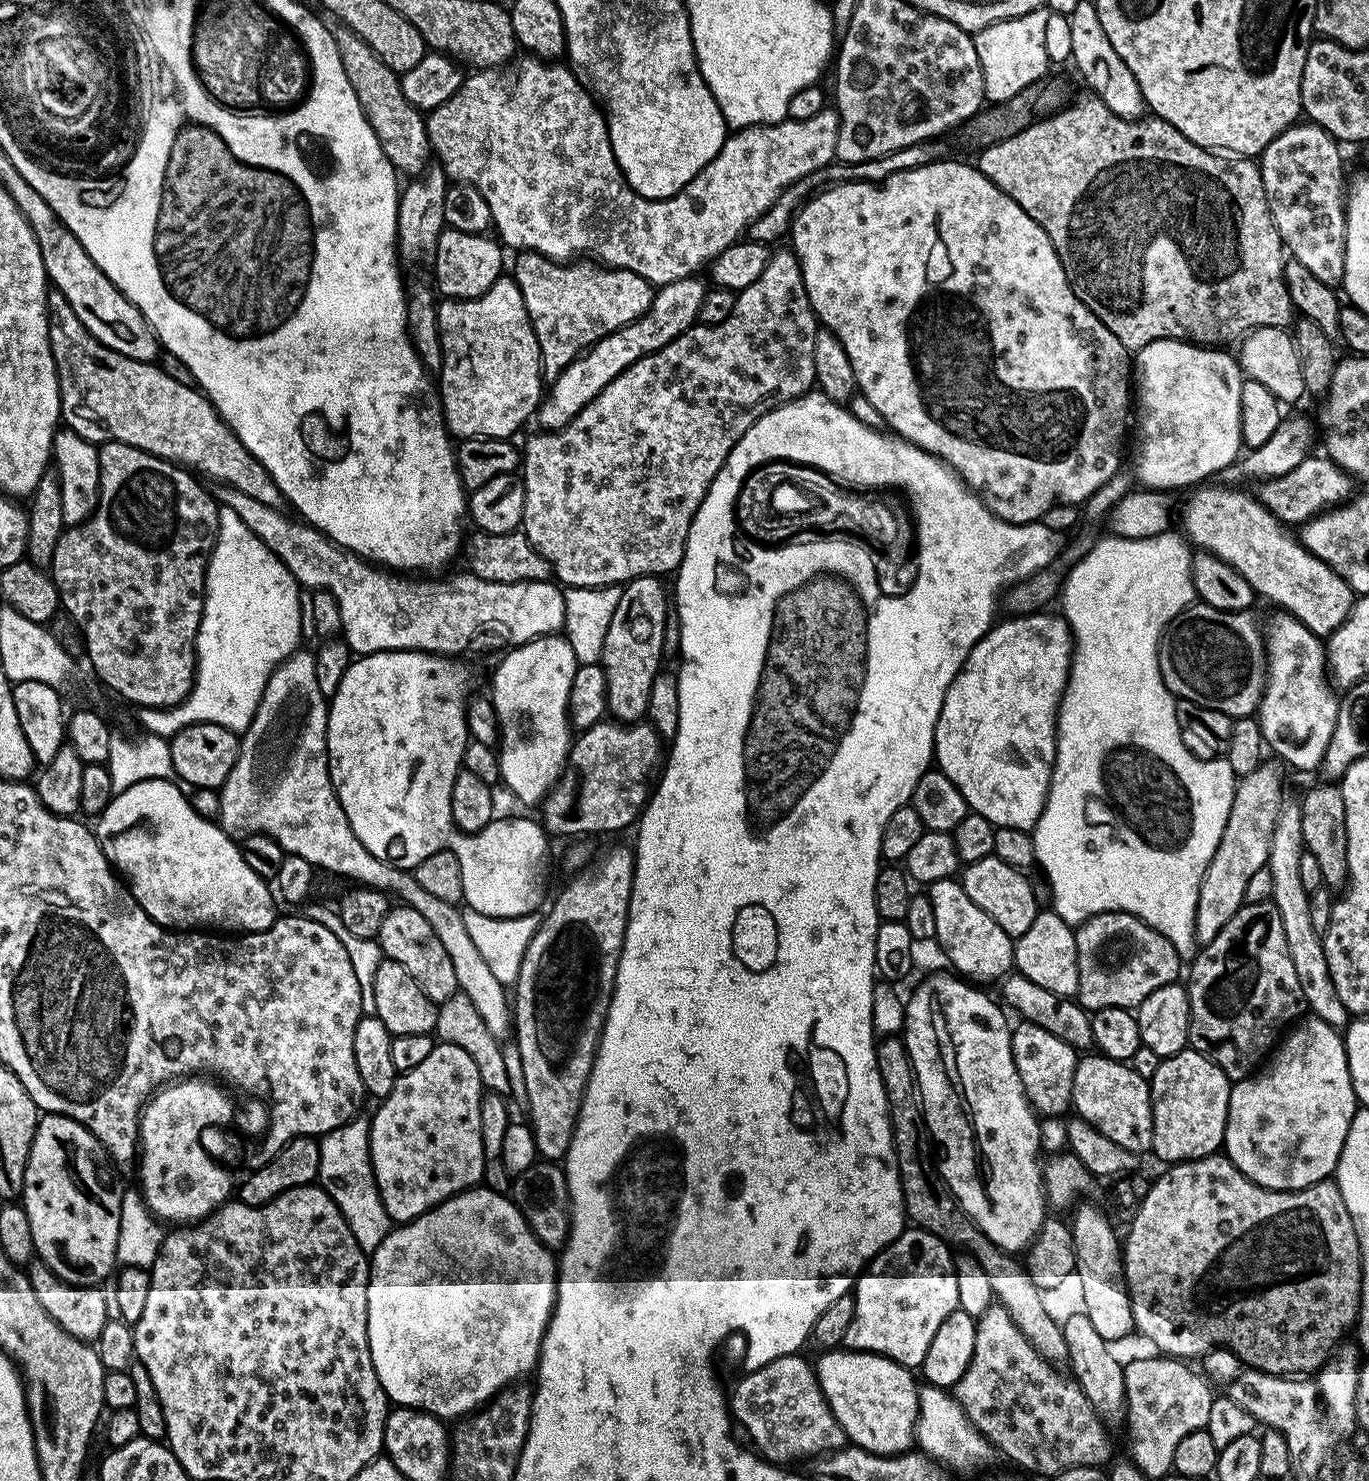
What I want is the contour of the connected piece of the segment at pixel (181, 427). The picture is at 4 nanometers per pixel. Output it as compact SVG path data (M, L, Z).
M55 290L48 294L48 341L60 383L60 415L74 434L97 446L110 440L126 442L201 477L209 476L217 480L217 485L242 490L242 494L266 502L266 506L281 507L282 497L274 478L242 446L203 392L176 382L155 363L126 358L102 346L78 322L70 302Z

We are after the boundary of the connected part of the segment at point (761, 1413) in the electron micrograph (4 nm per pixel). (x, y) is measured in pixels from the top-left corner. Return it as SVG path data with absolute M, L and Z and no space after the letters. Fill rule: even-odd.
M800 1354L783 1356L761 1368L745 1371L745 1376L737 1382L736 1389L730 1392L730 1412L735 1423L739 1427L741 1424L748 1431L749 1438L757 1444L755 1447L772 1462L804 1460L807 1456L819 1458L840 1451L846 1444L842 1426L838 1418L834 1418L828 1399L822 1394L813 1365L809 1361L807 1364L802 1357Z

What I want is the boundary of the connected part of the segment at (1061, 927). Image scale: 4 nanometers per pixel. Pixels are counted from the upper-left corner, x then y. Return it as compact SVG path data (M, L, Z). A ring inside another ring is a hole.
M1037 911L1030 930L1015 937L1014 968L1019 975L1030 978L1030 982L1037 986L1042 986L1042 990L1050 990L1050 994L1075 997L1080 990L1076 933L1073 925L1067 924L1056 911L1047 911Z

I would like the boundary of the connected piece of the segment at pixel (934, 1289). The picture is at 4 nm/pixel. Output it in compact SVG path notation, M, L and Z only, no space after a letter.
M905 1227L900 1237L893 1244L887 1244L877 1256L868 1261L866 1270L857 1275L854 1285L854 1318L850 1318L843 1347L849 1352L873 1352L875 1356L889 1356L909 1370L919 1369L938 1326L942 1326L942 1322L946 1322L946 1318L950 1318L950 1314L959 1307L953 1249L925 1228Z

